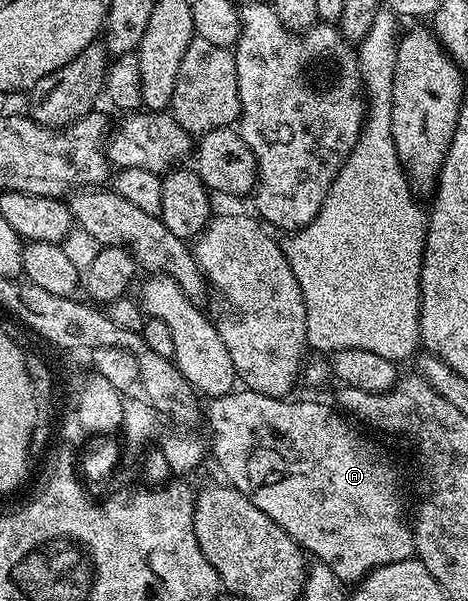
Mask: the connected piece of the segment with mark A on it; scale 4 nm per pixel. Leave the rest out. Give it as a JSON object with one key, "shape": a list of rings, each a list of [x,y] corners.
{"shape":[[[235,389],[229,395],[208,400],[207,423],[209,419],[209,427],[213,430],[211,455],[212,458],[213,455],[217,458],[222,473],[229,478],[226,479],[228,486],[233,487],[239,493],[243,493],[243,497],[247,497],[255,505],[255,509],[267,513],[267,517],[271,517],[271,521],[275,521],[275,525],[279,525],[279,529],[287,532],[300,545],[302,551],[312,556],[316,562],[327,565],[331,569],[331,573],[335,573],[335,577],[339,577],[339,581],[346,585],[360,583],[365,576],[383,565],[391,565],[404,559],[414,558],[413,529],[410,520],[408,518],[405,520],[405,503],[401,500],[401,479],[397,476],[392,461],[375,444],[368,443],[356,431],[358,428],[344,414],[338,413],[336,410],[333,412],[327,404],[289,402],[288,398],[272,399],[263,393],[255,393],[248,389]]]}

